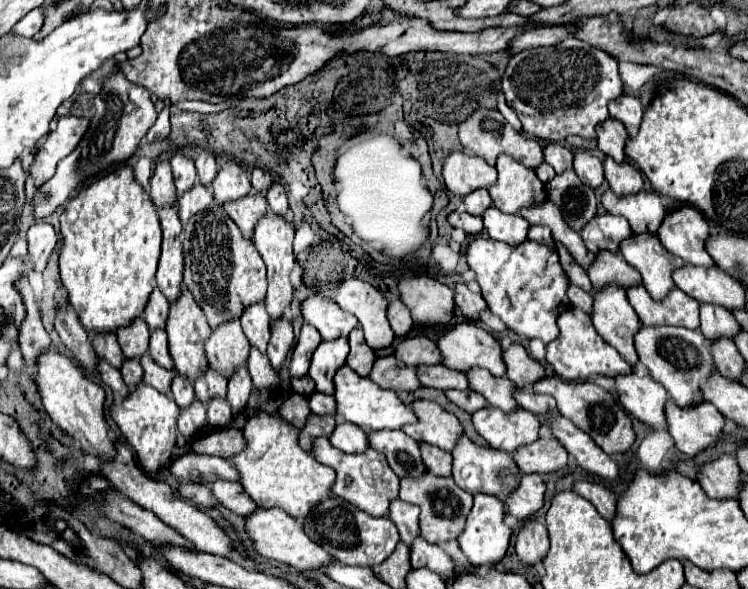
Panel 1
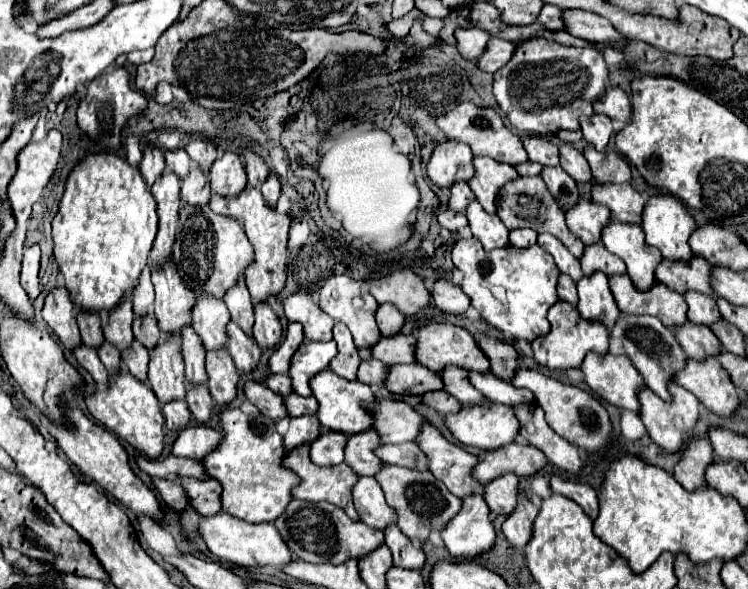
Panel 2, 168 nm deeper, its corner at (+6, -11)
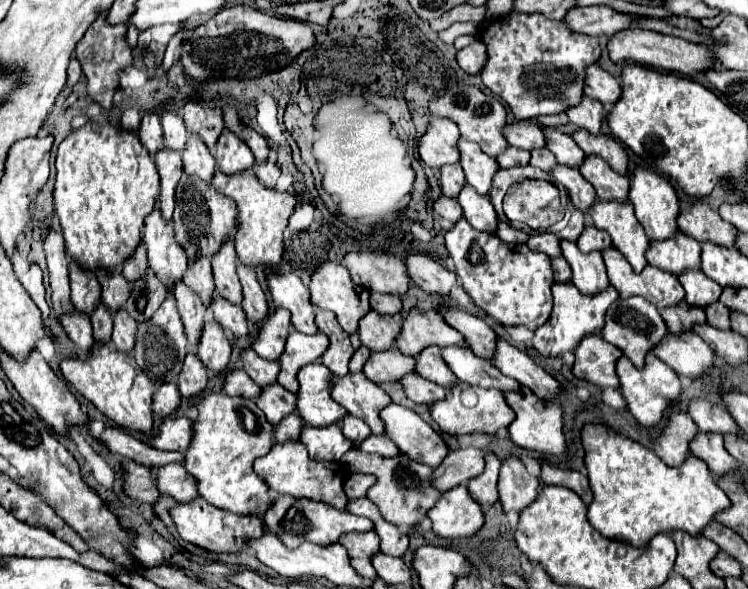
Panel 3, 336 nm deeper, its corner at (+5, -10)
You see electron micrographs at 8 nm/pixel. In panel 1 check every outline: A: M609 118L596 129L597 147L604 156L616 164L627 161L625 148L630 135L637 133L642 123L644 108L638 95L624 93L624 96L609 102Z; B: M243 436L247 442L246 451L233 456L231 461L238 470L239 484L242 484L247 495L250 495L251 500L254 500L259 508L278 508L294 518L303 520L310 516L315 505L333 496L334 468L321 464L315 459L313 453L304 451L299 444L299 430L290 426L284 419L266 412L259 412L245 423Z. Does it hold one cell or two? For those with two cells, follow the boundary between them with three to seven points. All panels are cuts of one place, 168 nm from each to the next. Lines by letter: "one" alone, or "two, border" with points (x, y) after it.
A: two, border (609, 117), (617, 119), (630, 134)
B: one

